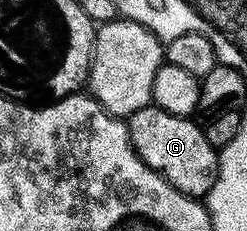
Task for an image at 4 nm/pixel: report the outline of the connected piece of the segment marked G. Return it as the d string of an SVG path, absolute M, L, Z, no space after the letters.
M153 105L144 109L136 109L128 117L128 126L130 129L130 144L134 146L134 152L144 161L148 169L152 169L160 177L164 177L166 183L170 183L177 191L185 195L191 195L196 200L201 200L209 195L212 185L218 176L218 157L219 152L208 145L208 137L201 126L194 124L193 118L185 115L173 115L164 109Z

